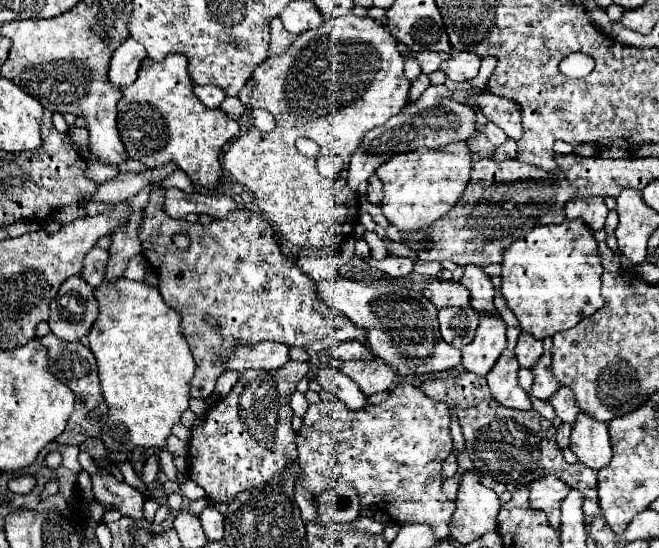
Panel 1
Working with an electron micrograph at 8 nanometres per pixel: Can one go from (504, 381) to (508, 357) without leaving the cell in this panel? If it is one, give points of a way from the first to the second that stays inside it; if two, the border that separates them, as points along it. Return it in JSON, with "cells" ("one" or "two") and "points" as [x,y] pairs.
{"cells":"one","points":[[502,369]]}

